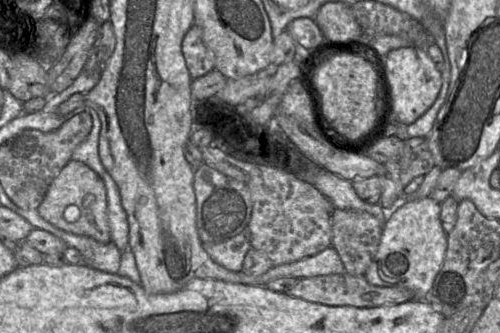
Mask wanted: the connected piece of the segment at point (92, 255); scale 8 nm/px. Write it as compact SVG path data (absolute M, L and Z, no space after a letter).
M53 227L50 233L63 240L68 247L81 253L82 263L102 272L116 274L120 267L122 252L113 241L100 243L90 237L75 237Z

